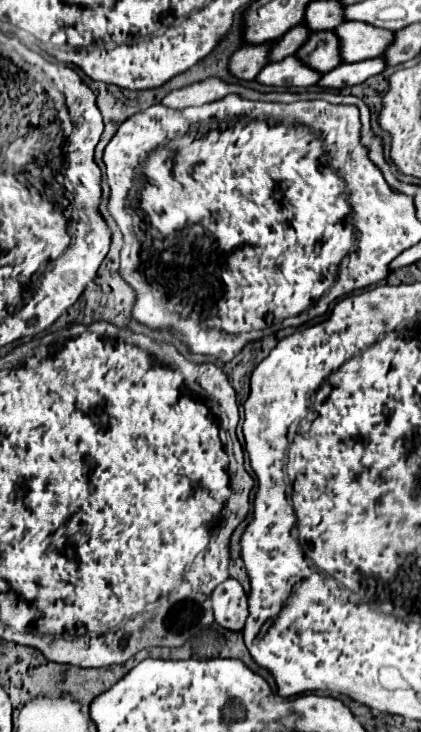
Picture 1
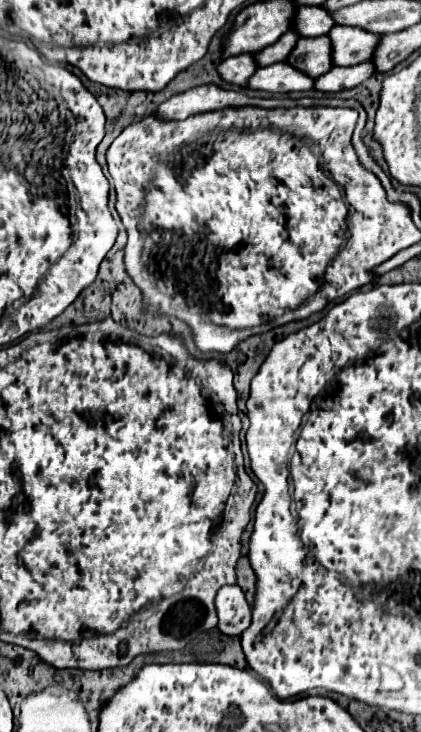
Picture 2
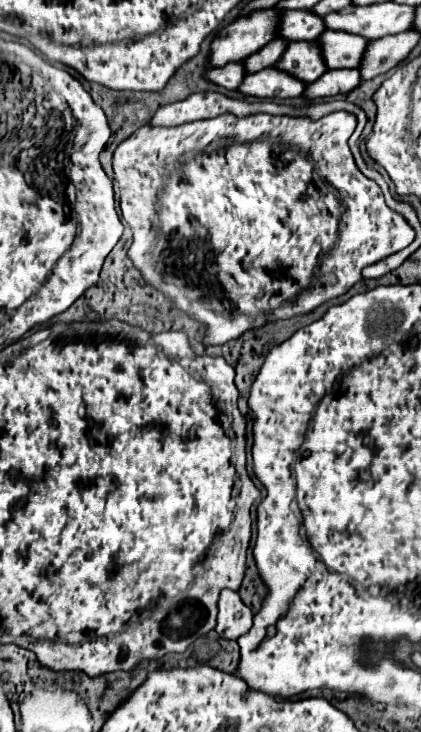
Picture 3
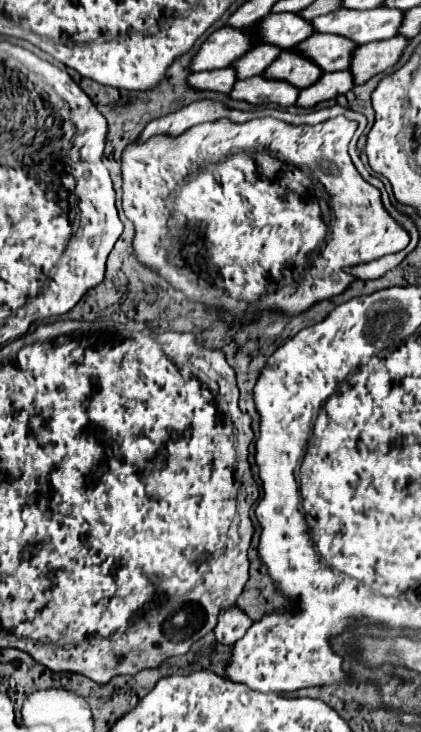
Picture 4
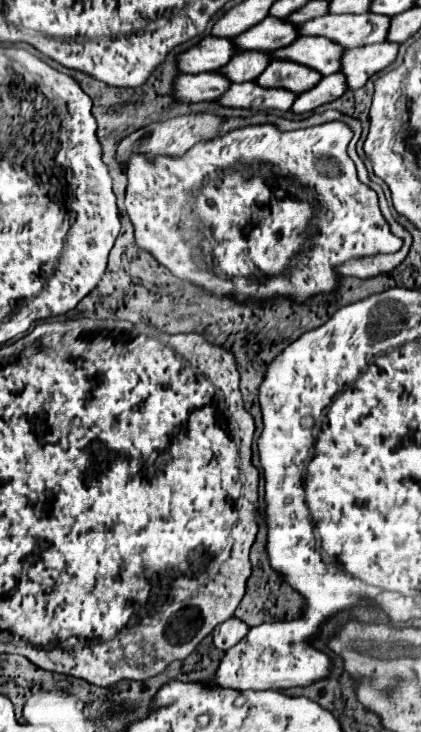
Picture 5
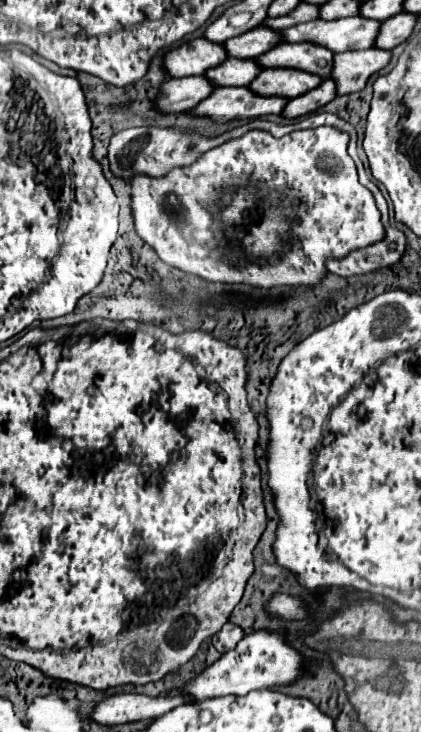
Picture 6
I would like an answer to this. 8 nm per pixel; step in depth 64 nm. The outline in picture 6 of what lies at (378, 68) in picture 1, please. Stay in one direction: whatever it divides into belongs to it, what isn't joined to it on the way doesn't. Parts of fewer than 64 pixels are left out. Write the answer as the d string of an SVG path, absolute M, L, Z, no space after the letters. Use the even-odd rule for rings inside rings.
M326 78L320 86L316 86L314 90L292 98L286 108L284 108L284 116L286 118L298 118L298 116L306 116L310 112L316 112L320 106L332 102L338 96L336 92L336 82L332 78Z

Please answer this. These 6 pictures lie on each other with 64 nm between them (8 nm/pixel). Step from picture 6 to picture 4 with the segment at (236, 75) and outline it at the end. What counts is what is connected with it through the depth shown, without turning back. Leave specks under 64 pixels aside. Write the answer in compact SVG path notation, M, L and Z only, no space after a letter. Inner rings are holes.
M260 44L260 46L254 46L252 52L242 56L240 60L236 60L232 66L236 68L236 74L238 74L240 80L250 78L250 76L258 76L276 60L276 56L280 52L282 52L280 48L272 48L268 44Z

